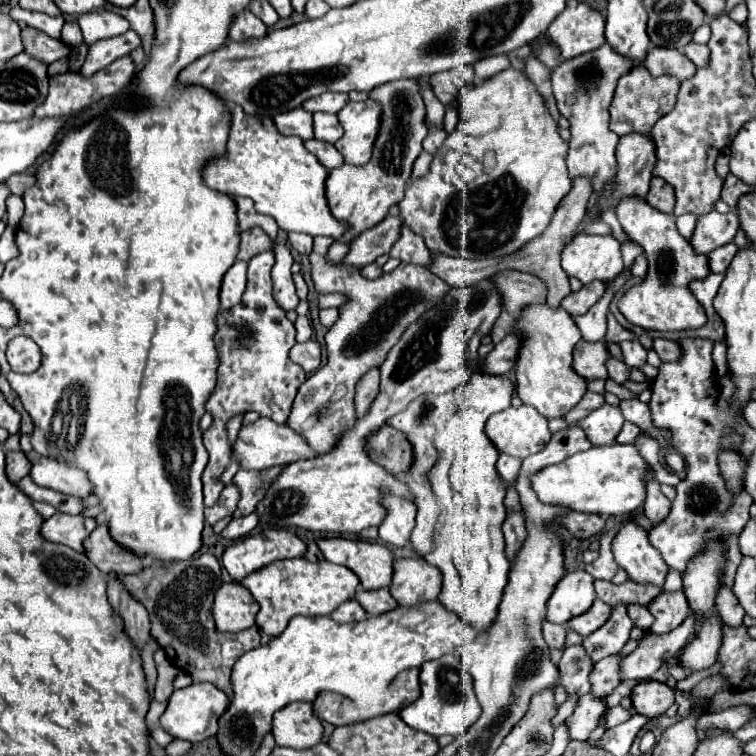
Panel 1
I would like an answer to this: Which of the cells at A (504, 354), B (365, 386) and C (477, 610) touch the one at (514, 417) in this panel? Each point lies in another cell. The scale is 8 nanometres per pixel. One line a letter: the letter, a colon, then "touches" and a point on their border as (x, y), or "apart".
A: apart
B: apart
C: touches (487, 435)

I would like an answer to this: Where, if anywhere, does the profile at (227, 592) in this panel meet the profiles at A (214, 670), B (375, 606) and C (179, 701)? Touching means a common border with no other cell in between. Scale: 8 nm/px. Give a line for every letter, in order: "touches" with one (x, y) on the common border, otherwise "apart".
A: touches (214, 619)
B: apart
C: apart

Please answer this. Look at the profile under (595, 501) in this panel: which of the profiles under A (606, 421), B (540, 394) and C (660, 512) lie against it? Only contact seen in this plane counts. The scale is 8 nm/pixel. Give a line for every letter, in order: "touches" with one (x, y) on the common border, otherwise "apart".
A: touches (603, 444)
B: apart
C: touches (646, 486)

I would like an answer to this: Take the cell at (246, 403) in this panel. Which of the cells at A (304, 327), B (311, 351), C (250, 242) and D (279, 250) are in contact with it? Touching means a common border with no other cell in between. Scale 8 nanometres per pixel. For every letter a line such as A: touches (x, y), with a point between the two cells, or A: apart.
A: touches (295, 332)
B: touches (295, 362)
C: touches (258, 253)
D: touches (272, 283)

